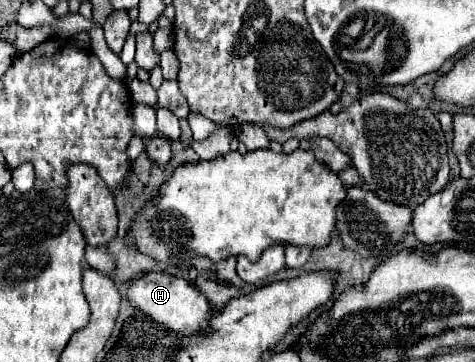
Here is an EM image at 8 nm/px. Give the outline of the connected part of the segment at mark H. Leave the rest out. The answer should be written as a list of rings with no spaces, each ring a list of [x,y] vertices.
[[[150,272],[134,280],[128,290],[128,300],[132,302],[132,306],[148,314],[152,320],[184,336],[190,336],[208,328],[208,322],[212,318],[212,304],[208,302],[208,298],[200,290],[196,290],[188,280],[166,272]]]

